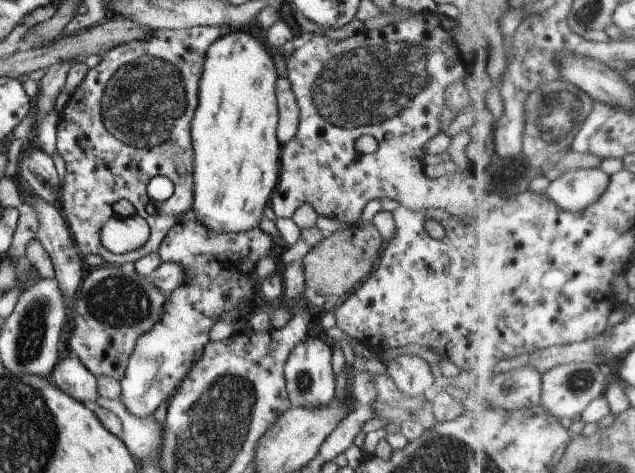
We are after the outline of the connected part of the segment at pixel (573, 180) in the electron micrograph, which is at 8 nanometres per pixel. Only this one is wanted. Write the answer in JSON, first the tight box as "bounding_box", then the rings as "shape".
{"bounding_box":[548,169,610,214],"shape":[[[595,169],[569,170],[552,181],[548,197],[560,208],[573,214],[583,214],[607,192],[610,176]]]}

